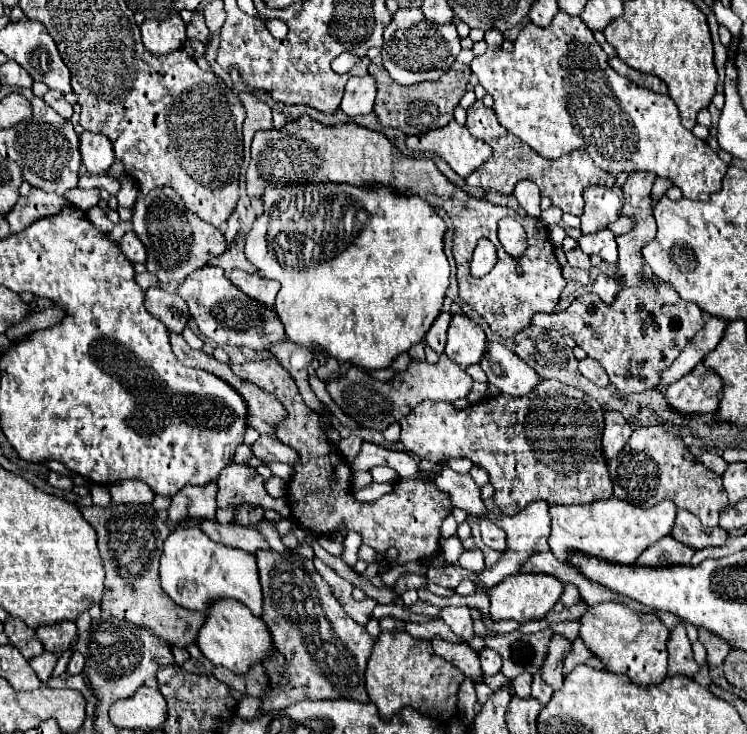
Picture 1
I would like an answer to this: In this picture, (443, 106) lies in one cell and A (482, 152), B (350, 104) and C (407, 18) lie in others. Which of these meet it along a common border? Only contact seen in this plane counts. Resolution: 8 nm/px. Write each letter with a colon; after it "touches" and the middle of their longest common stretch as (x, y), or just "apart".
A: touches (431, 129)
B: touches (375, 89)
C: touches (413, 83)

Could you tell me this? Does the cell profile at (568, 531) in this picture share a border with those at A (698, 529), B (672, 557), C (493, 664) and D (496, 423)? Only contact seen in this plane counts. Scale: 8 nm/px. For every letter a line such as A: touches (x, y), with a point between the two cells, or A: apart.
A: touches (674, 522)
B: touches (650, 545)
C: apart
D: touches (580, 503)

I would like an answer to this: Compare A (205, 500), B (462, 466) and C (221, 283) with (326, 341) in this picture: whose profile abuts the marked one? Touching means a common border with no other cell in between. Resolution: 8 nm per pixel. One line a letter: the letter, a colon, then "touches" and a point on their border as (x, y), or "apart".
A: apart
B: apart
C: touches (280, 321)

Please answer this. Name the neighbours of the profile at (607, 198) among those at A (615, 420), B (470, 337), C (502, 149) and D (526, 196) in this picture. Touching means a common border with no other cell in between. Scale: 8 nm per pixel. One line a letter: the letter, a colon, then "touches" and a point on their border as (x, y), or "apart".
A: apart
B: apart
C: touches (586, 188)
D: apart

